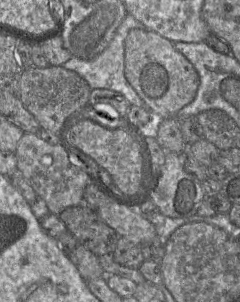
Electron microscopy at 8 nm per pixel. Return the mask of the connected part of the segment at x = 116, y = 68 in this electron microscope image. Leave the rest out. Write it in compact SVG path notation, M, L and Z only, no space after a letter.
M127 17L115 32L109 45L95 58L72 57L62 66L79 74L93 89L110 89L123 95L131 105L145 106L125 77L125 39L129 33Z

